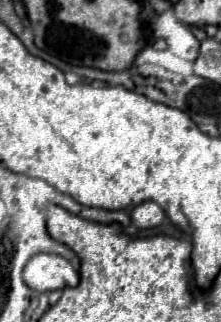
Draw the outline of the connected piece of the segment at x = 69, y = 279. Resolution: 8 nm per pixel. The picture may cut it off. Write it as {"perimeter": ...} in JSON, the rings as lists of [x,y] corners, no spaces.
{"perimeter":[[[35,254],[23,270],[23,282],[37,292],[63,290],[79,284],[77,270],[59,254]]]}

